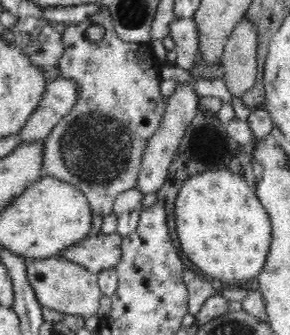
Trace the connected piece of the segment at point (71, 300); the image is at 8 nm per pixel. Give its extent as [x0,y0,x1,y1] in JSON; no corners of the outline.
[26,256,103,319]

